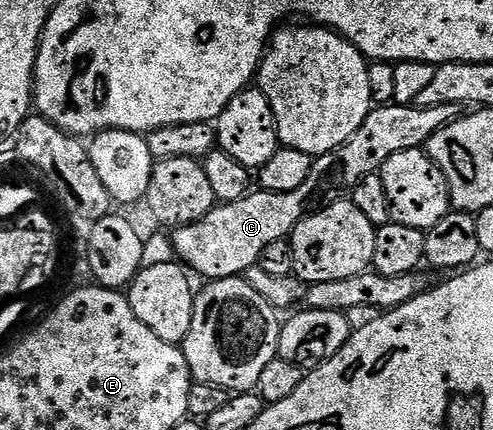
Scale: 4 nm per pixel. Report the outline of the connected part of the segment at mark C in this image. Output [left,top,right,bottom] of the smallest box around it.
[172,102,455,278]

